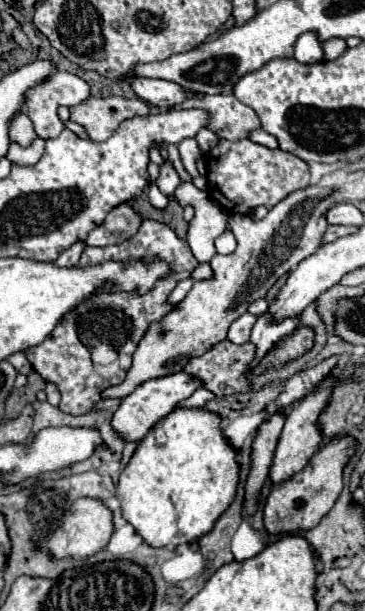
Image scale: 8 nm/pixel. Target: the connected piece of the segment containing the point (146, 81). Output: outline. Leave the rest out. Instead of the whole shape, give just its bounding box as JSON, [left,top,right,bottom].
[130,78,186,108]

